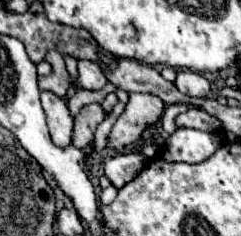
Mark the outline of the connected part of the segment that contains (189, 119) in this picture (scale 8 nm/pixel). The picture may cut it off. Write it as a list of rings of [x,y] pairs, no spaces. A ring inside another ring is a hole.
[[[189,109],[185,113],[179,113],[175,123],[177,123],[177,127],[193,127],[193,129],[211,131],[211,133],[221,129],[221,121],[201,109]]]

